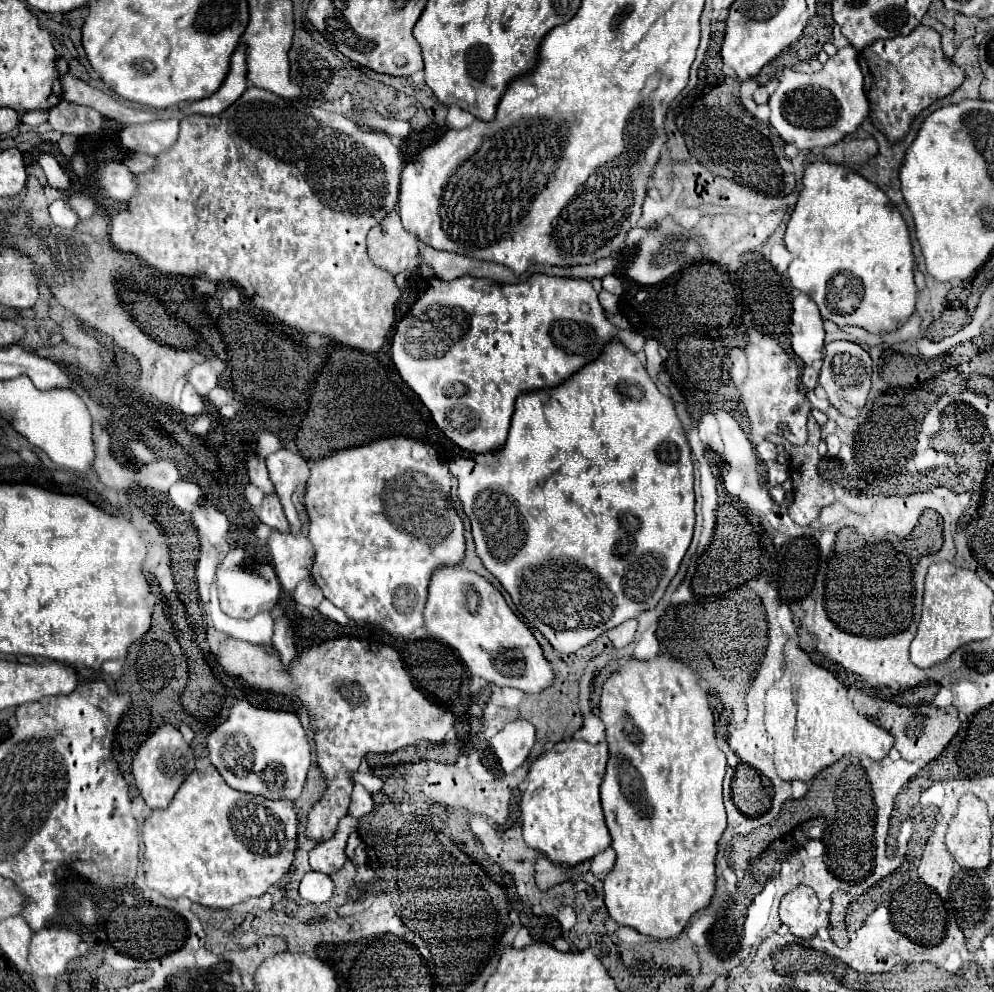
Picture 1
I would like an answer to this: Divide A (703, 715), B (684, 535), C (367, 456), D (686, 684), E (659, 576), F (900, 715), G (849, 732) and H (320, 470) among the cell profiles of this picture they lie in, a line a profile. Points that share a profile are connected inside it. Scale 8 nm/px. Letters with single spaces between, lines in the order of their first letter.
A D
B E
C H
F
G

